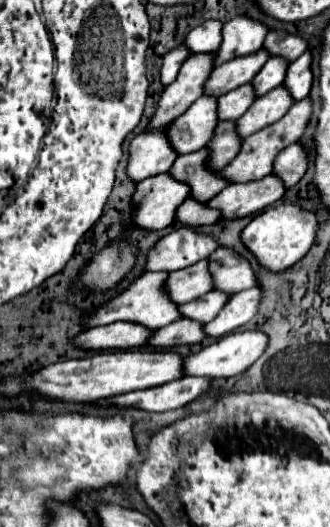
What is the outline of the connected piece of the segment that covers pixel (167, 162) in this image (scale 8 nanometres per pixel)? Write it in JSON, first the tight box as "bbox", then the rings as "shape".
{"bbox":[128,124,178,182],"shape":[[[168,124],[150,130],[146,134],[140,134],[130,142],[128,176],[134,182],[168,172],[168,168],[174,164],[178,152],[172,148],[166,134],[168,134]]]}

